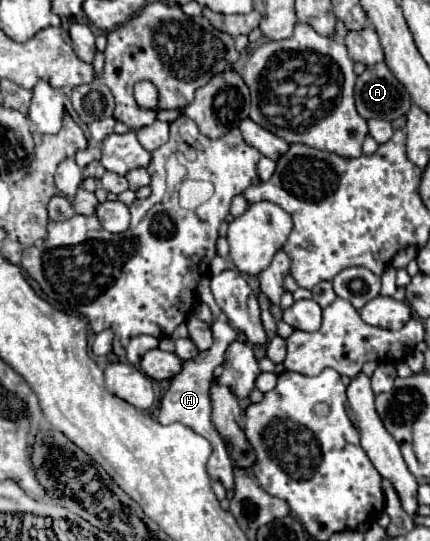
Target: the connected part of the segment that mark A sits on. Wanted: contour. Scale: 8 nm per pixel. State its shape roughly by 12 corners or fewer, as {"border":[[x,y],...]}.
{"border":[[384,62],[354,86],[364,120],[396,120],[410,94]]}

